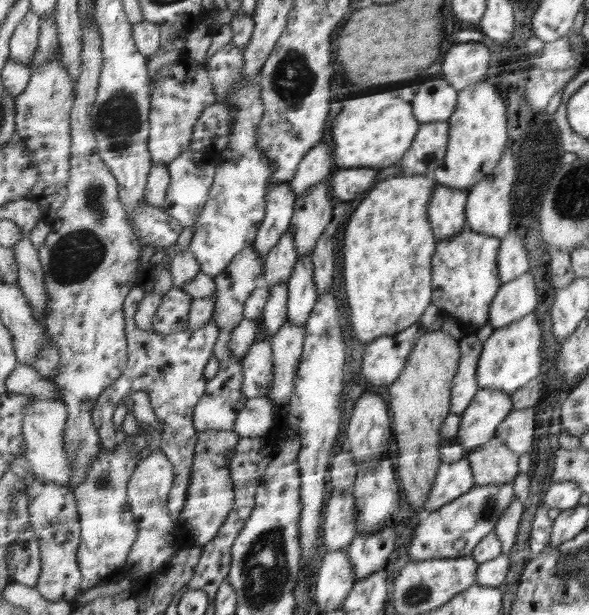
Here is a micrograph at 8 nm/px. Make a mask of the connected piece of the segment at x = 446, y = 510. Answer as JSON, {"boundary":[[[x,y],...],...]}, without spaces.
{"boundary":[[[514,482],[472,486],[470,491],[447,503],[440,509],[430,512],[424,522],[418,523],[409,543],[410,559],[426,561],[431,559],[460,558],[470,556],[474,547],[495,531],[500,515],[508,510],[508,505],[514,501]]]}

